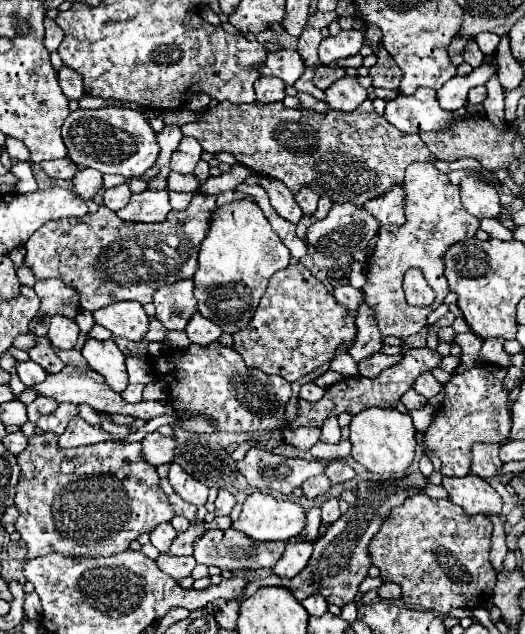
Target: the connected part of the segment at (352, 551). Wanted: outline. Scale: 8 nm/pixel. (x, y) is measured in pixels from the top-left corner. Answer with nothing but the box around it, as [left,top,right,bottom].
[251,472,427,606]

